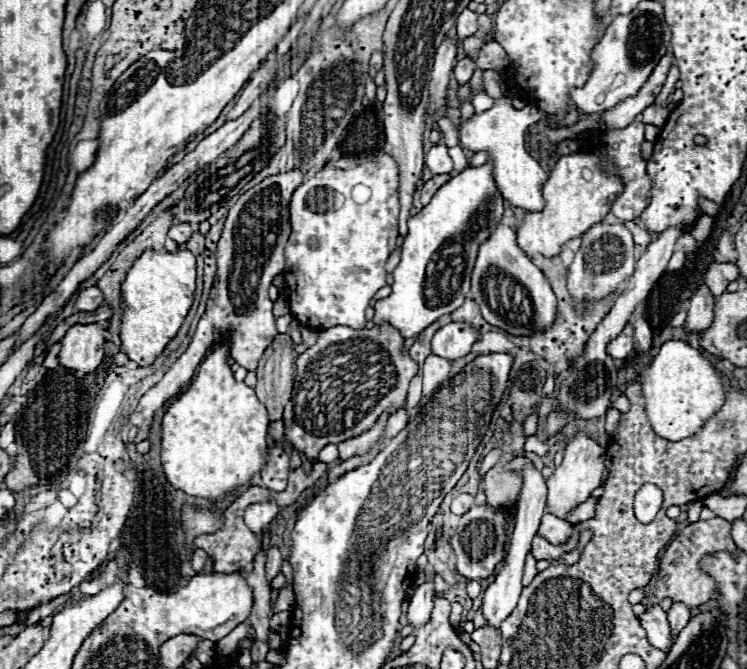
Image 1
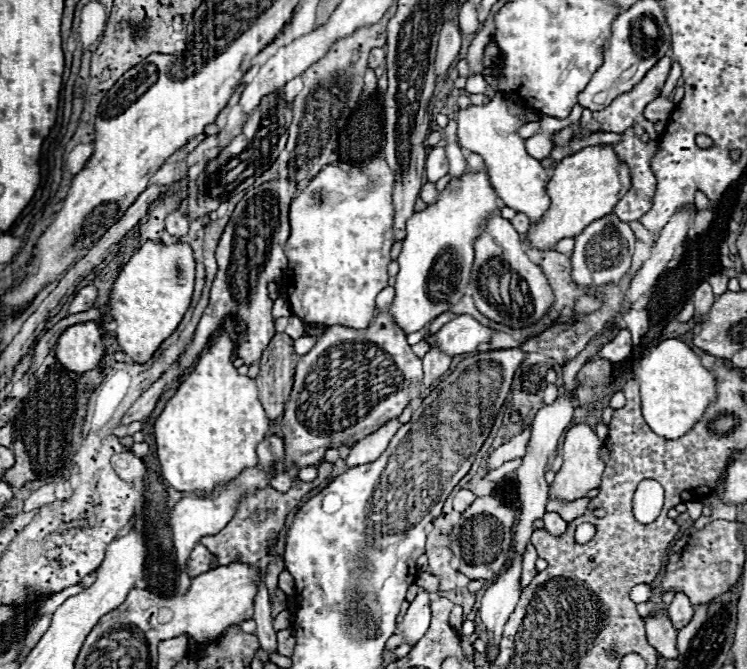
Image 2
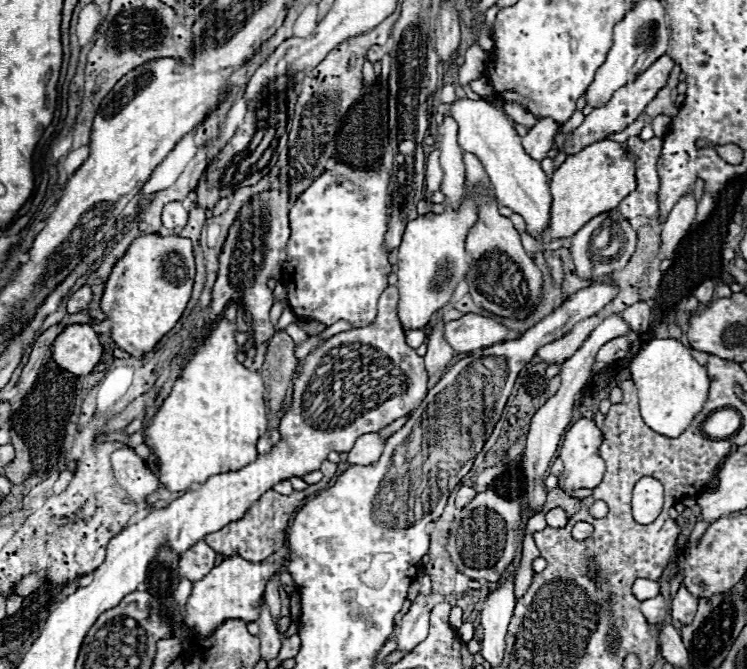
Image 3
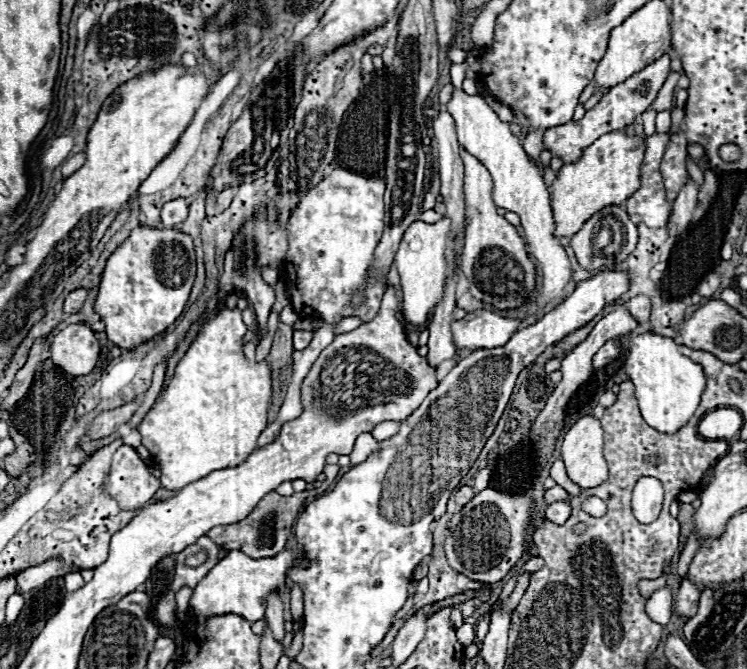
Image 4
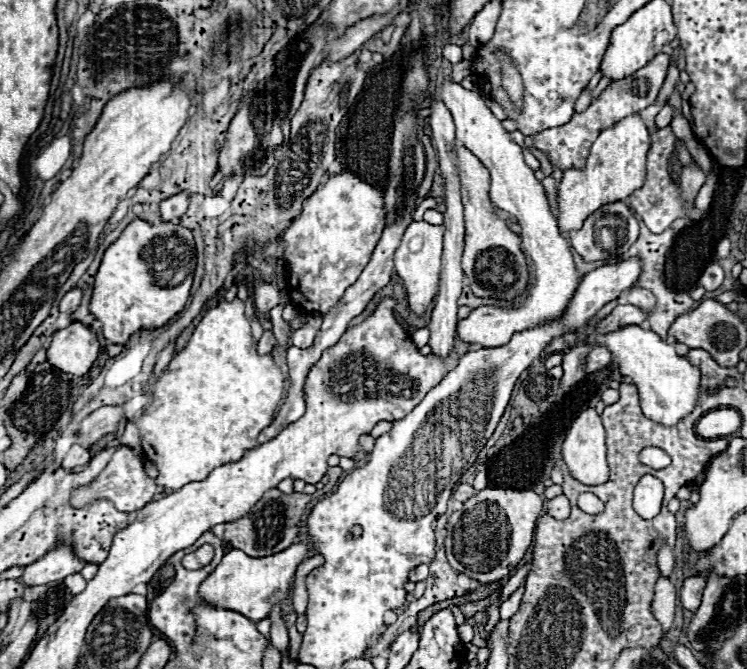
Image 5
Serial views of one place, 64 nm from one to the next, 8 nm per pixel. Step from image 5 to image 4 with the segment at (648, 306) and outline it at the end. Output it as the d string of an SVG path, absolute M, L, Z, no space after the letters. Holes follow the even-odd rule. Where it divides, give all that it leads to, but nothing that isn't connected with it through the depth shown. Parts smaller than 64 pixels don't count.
M638 294L638 296L634 296L634 298L630 298L630 300L626 302L626 308L636 316L636 320L638 320L640 324L644 324L644 322L648 322L648 316L650 316L650 308L652 308L650 302L652 302L652 300L650 300L648 296Z

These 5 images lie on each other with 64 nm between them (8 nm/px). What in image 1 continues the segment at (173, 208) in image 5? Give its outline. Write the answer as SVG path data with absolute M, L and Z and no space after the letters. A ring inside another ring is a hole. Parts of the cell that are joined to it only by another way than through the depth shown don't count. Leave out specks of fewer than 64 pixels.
M172 222L170 230L168 230L168 236L170 236L174 242L178 242L178 244L188 242L190 234L192 234L192 228L190 228L188 224L178 224L178 222Z

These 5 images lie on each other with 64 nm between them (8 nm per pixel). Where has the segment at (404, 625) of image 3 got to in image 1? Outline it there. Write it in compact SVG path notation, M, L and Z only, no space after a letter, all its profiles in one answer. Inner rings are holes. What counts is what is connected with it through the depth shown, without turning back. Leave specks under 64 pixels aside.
M426 572L428 580L426 584L416 588L416 594L410 598L410 606L408 606L408 626L412 626L412 630L422 628L422 624L426 624L426 620L430 620L430 612L432 612L432 602L434 602L434 586L432 586L432 576L434 572Z

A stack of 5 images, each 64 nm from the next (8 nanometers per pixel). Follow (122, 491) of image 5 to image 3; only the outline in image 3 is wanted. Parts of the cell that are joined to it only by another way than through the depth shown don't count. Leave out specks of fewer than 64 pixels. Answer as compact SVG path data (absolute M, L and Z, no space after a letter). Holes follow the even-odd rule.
M124 446L112 454L112 468L118 486L126 492L130 502L144 502L160 486L158 478L130 446Z

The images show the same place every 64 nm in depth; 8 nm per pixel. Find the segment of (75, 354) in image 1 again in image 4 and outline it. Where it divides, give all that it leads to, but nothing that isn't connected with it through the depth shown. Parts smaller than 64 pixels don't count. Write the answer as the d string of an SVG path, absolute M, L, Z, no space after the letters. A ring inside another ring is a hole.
M70 324L60 330L50 346L50 360L72 376L90 374L100 356L100 344L86 324Z

